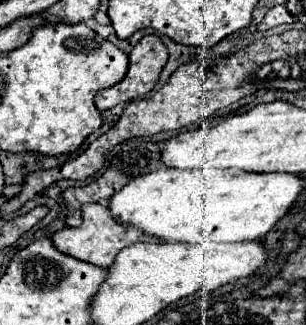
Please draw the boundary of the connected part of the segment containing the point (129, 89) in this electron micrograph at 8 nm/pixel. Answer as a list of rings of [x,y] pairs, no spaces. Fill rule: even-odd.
[[[146,35],[130,51],[130,69],[122,83],[108,87],[96,95],[96,107],[100,111],[112,109],[118,103],[128,103],[132,99],[146,97],[168,61],[168,49],[158,35]]]

